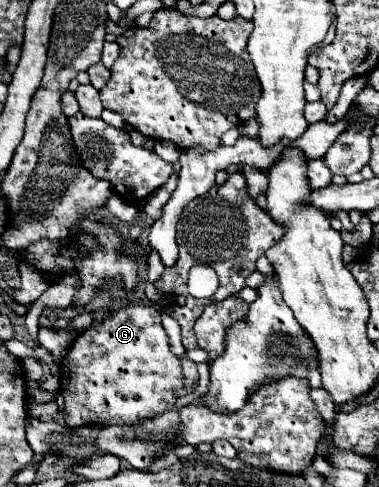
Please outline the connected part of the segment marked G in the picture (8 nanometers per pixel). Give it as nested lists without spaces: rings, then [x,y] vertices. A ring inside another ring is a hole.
[[[130,305],[122,307],[118,313],[108,315],[100,325],[88,327],[70,347],[64,357],[60,375],[60,393],[66,401],[66,425],[128,425],[140,423],[140,419],[152,419],[176,403],[174,389],[184,385],[182,365],[170,353],[166,331],[160,323],[160,311],[156,307]]]

